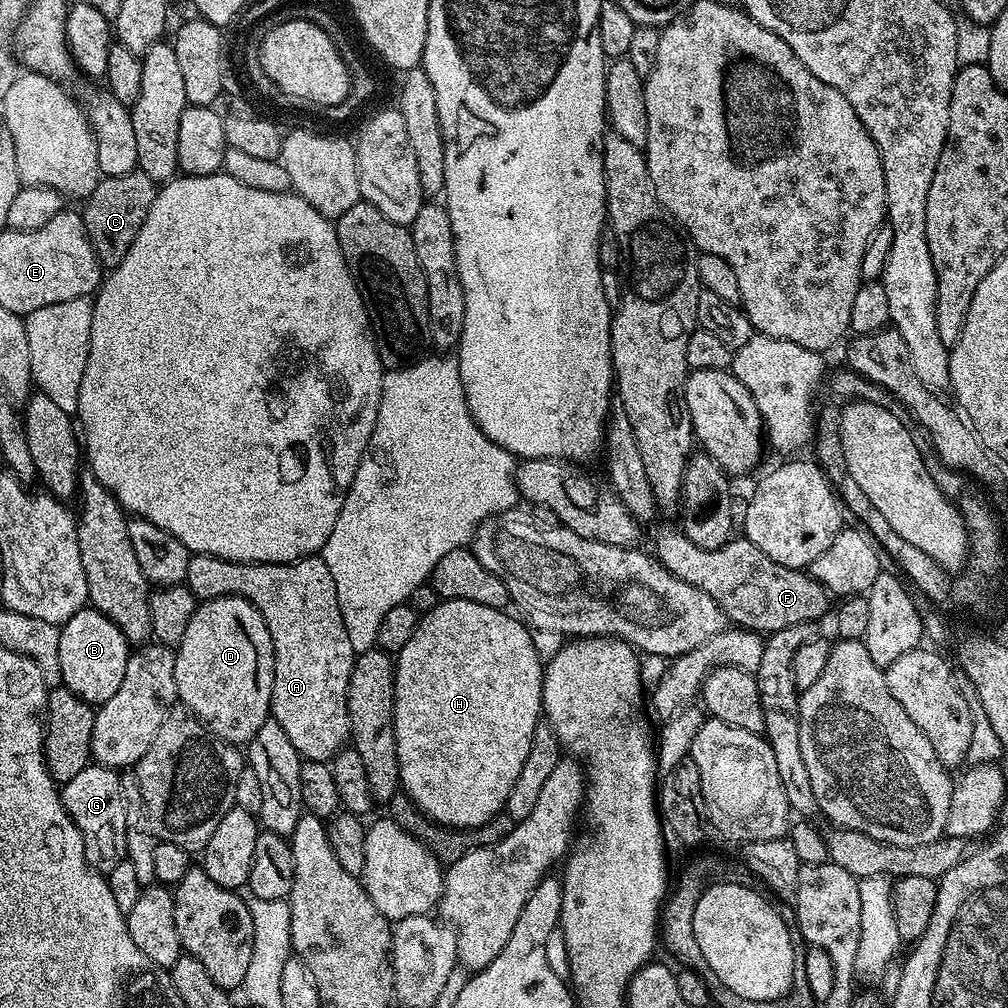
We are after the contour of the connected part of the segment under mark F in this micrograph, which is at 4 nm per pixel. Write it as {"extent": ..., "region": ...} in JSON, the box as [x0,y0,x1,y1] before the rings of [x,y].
{"extent":[655,524,830,634],"region":[[[664,524],[656,532],[656,552],[655,559],[664,565],[664,569],[670,574],[674,574],[682,582],[690,586],[698,586],[698,590],[706,590],[714,602],[724,611],[725,617],[733,625],[749,628],[752,632],[761,634],[771,634],[778,630],[786,630],[786,626],[798,626],[799,624],[810,624],[819,621],[819,616],[829,615],[830,593],[823,584],[819,584],[807,571],[790,566],[782,566],[774,562],[774,558],[762,554],[754,542],[746,538],[733,538],[726,546],[718,550],[702,550],[686,538],[686,534],[676,525]]]}

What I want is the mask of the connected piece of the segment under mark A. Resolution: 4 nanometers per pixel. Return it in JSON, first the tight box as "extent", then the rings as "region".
{"extent":[186,554,358,761],"region":[[[193,554],[186,583],[197,601],[241,596],[260,611],[274,642],[271,719],[282,726],[301,758],[331,761],[350,740],[348,687],[358,653],[346,635],[326,562],[314,555],[292,564],[239,564],[210,554]]]}

